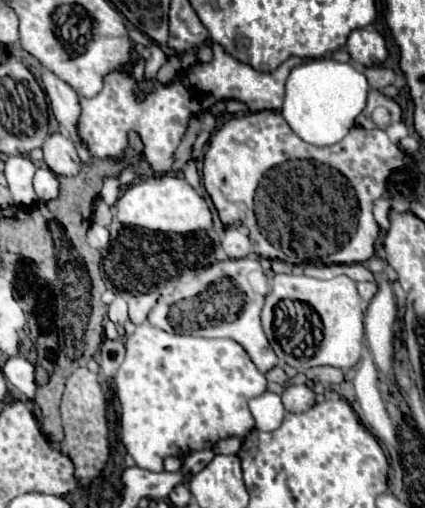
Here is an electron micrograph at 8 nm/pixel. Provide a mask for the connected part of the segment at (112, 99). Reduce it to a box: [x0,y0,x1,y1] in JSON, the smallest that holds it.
[80,44,302,172]

